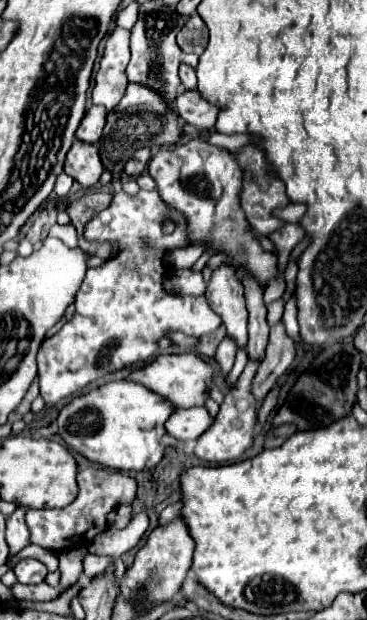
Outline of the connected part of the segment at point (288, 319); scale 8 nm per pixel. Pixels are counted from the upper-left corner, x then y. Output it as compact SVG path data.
M295 295L287 301L285 305L285 313L281 317L281 323L285 327L285 331L291 335L291 339L299 339L299 325L297 325L297 307L295 307Z

